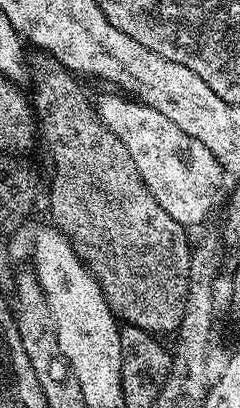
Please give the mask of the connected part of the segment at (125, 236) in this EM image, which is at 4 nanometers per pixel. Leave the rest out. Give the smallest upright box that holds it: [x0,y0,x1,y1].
[31,63,193,335]

